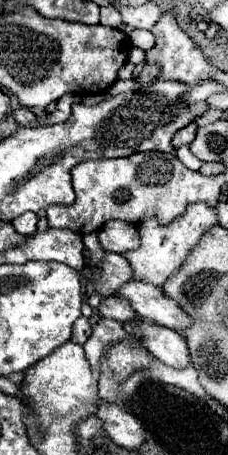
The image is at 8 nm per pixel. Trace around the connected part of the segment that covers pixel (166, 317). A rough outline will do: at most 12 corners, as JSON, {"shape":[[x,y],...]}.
{"shape":[[129,280],[117,296],[137,318],[183,330],[191,318],[163,290]]}

